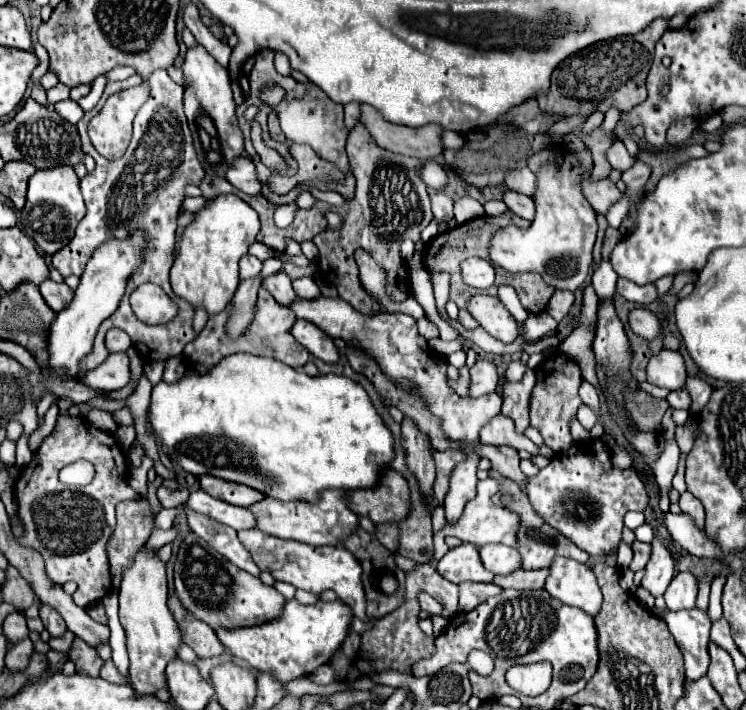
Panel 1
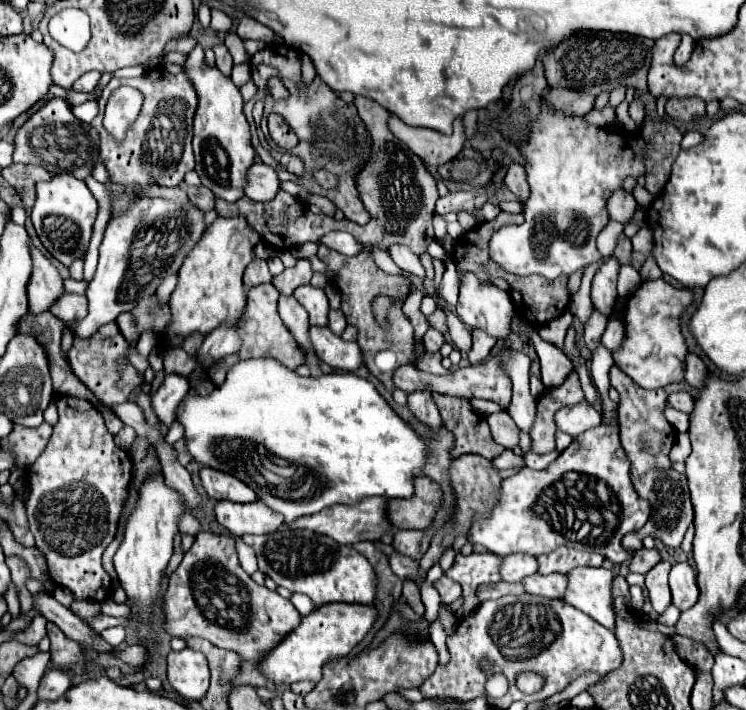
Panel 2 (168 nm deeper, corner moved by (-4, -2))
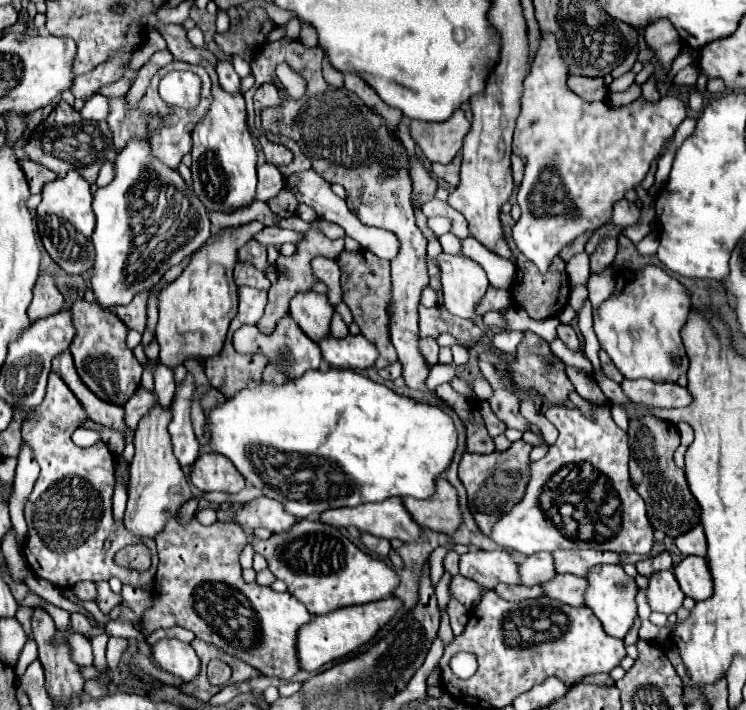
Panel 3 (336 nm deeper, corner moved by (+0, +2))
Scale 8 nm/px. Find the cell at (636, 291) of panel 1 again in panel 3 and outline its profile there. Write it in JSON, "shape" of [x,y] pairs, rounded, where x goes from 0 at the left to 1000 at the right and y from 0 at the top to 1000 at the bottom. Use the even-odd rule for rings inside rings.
{"shape":[[[877,373],[834,387],[831,399],[820,418],[796,438],[796,469],[804,489],[839,534],[906,539],[922,523],[922,506],[912,477],[912,463],[920,458],[928,430],[922,407]]]}

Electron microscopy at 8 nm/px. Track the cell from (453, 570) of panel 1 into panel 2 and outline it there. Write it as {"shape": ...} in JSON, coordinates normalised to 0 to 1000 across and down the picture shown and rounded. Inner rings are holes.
{"shape":[[[614,779],[609,787],[609,796],[598,807],[603,815],[614,818],[622,830],[622,846],[619,855],[611,861],[614,872],[625,872],[643,855],[643,844],[638,844],[638,830],[646,821],[668,821],[670,813],[670,793],[673,787],[660,779],[633,779],[619,782]]]}

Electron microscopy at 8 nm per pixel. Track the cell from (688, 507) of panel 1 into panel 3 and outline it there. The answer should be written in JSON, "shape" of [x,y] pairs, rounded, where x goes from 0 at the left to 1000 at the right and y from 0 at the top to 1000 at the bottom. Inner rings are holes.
{"shape":[[[936,738],[922,751],[906,756],[906,770],[914,782],[946,783],[948,765],[941,739]]]}

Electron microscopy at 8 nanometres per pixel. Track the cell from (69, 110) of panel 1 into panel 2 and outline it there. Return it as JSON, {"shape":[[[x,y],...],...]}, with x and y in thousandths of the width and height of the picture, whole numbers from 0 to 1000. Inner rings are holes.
{"shape":[[[115,142],[115,145],[110,145],[110,148],[97,151],[97,159],[99,159],[107,170],[121,173],[121,170],[131,162],[131,145],[129,145],[129,142]]]}

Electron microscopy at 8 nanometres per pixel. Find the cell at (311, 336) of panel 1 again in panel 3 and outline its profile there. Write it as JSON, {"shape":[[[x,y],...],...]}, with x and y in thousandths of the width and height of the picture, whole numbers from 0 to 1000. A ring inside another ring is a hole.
{"shape":[[[437,472],[426,480],[426,489],[432,494],[432,503],[445,517],[456,520],[493,520],[507,503],[504,489],[491,480],[488,472],[466,472],[458,477]]]}

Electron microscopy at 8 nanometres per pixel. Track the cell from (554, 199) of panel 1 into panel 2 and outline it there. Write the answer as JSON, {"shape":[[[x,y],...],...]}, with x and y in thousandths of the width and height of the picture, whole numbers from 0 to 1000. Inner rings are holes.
{"shape":[[[727,139],[721,170],[716,170],[708,196],[694,207],[697,218],[702,221],[702,238],[710,258],[710,277],[708,286],[702,286],[702,314],[668,323],[657,339],[657,362],[684,385],[718,385],[732,393],[745,393],[753,385],[767,387],[772,379],[804,368],[807,359],[799,351],[799,334],[818,308],[812,283],[823,269],[834,266],[834,255],[839,249],[855,252],[863,246],[866,204],[869,199],[853,185],[820,185],[818,179],[788,176],[783,165],[759,165],[753,156],[745,156]]]}

